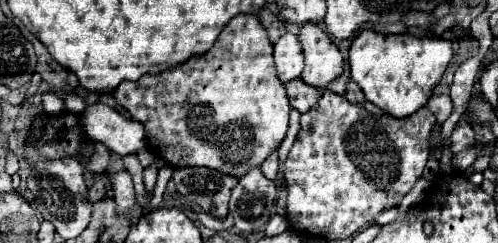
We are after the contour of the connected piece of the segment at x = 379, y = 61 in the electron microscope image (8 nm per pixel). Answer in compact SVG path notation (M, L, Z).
M362 30L358 38L352 40L348 60L352 80L360 86L366 100L394 118L406 118L430 100L432 90L452 60L452 42L430 34L376 34Z

